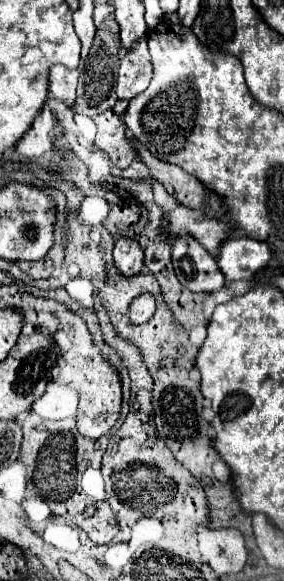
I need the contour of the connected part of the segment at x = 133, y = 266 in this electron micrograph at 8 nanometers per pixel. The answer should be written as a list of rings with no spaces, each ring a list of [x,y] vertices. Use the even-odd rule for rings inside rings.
[[[119,238],[113,248],[113,264],[117,264],[123,276],[139,274],[143,268],[143,252],[135,240]]]

